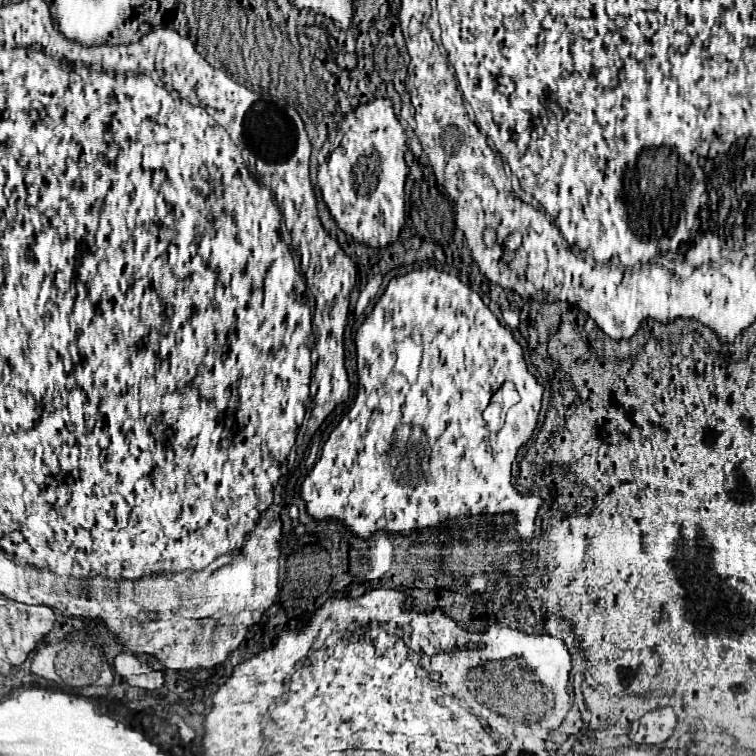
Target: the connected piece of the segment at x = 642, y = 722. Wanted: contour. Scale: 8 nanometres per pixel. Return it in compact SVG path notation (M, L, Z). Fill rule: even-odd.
M671 707L655 709L633 723L633 727L629 731L629 739L637 745L641 745L641 743L661 745L673 735L675 725L677 725L677 717Z

